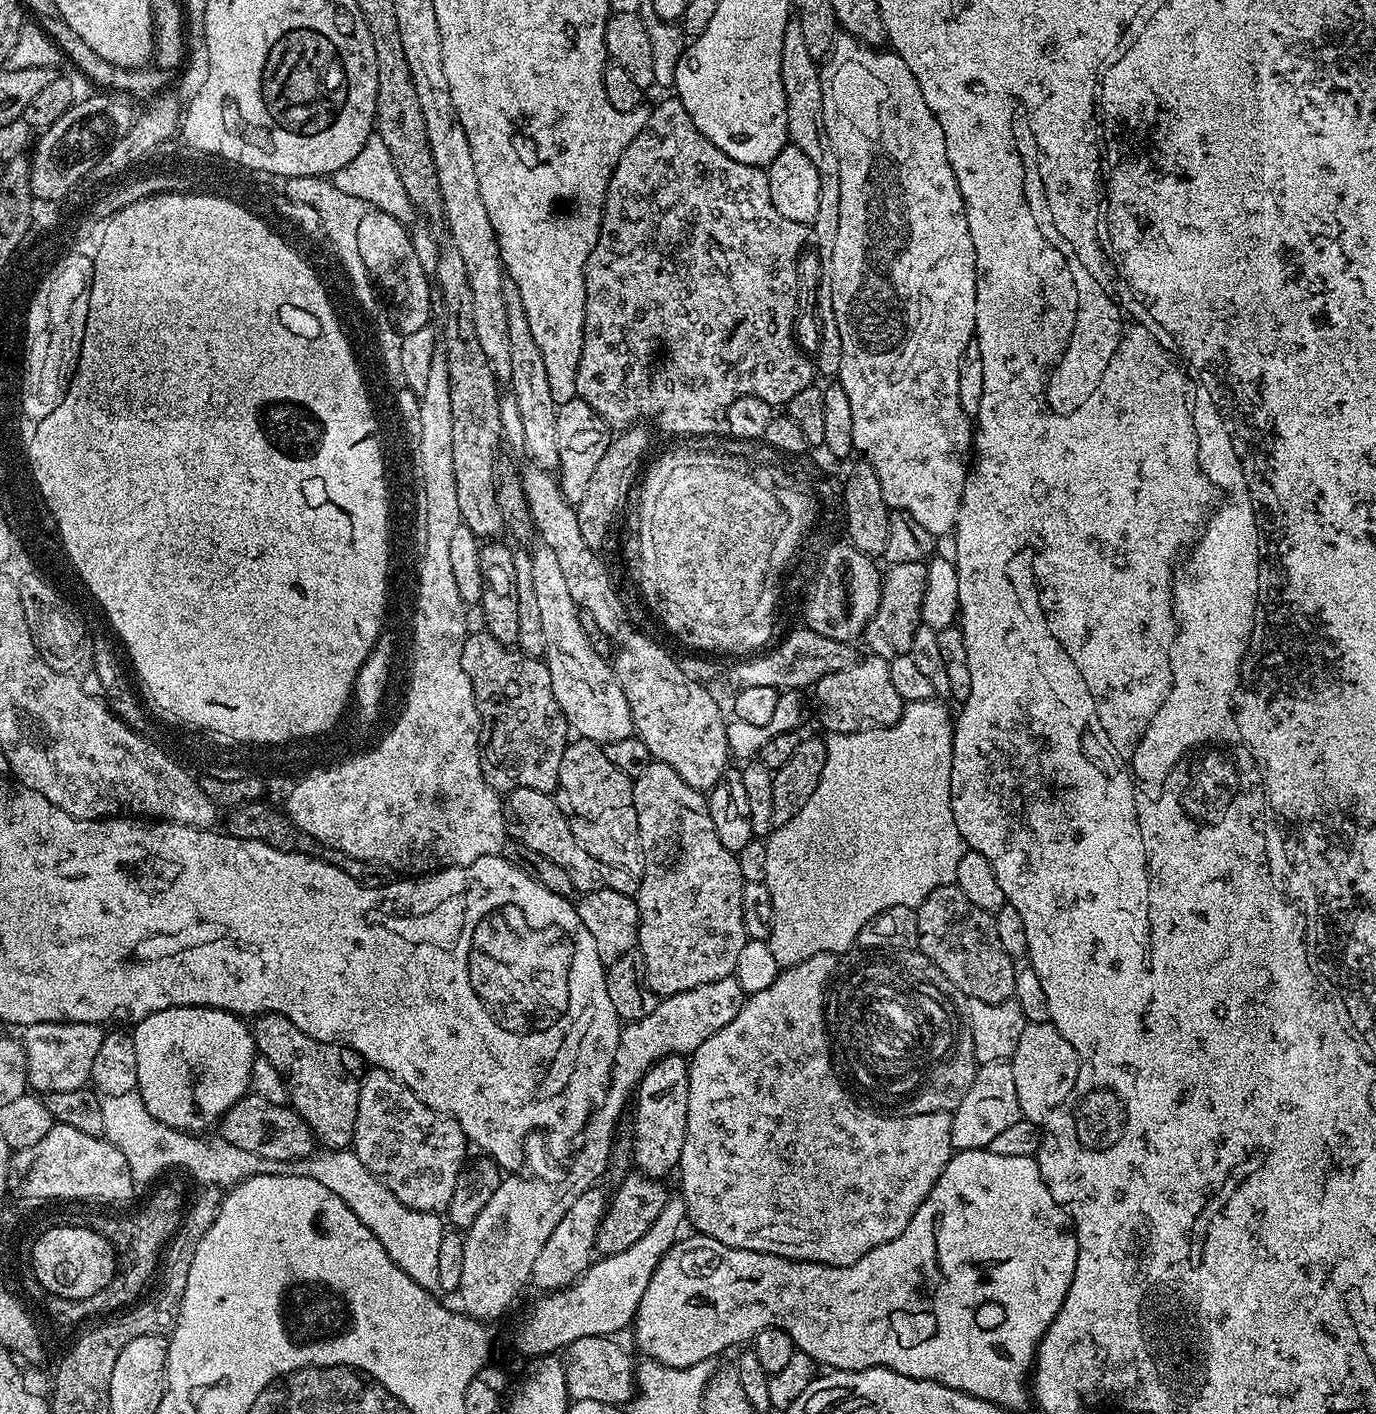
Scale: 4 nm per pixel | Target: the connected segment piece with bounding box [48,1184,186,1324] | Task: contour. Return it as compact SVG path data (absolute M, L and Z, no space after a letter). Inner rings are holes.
M164 1184L148 1200L148 1205L137 1216L129 1220L116 1220L112 1224L112 1232L107 1233L108 1241L116 1249L116 1273L114 1278L98 1294L85 1300L71 1302L52 1302L48 1312L60 1324L76 1324L87 1316L96 1316L99 1312L116 1314L129 1306L135 1305L145 1295L149 1287L148 1279L155 1277L162 1253L169 1240L176 1234L181 1219L186 1211L186 1199L180 1188L172 1184ZM144 1287L145 1292L144 1292ZM120 1308L120 1309L119 1309Z

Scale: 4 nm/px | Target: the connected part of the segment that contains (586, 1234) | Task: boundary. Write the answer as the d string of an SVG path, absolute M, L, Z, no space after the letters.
M599 1187L586 1190L581 1197L574 1202L570 1210L566 1211L558 1226L550 1233L550 1238L543 1243L538 1258L534 1261L531 1272L531 1283L537 1284L540 1290L559 1290L567 1288L569 1284L576 1283L582 1273L588 1269L588 1265L594 1259L594 1247L596 1244L596 1231L604 1217L606 1196L599 1192Z

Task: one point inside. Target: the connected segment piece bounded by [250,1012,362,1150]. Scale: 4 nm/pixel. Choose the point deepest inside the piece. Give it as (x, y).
(323, 1079)

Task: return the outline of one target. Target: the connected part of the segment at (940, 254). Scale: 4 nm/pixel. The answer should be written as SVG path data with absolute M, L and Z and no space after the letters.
M840 34L837 35L836 41L832 44L832 51L827 57L826 62L819 65L820 81L822 82L822 118L826 122L828 137L836 151L836 157L838 158L838 178L840 179L838 238L834 238L834 258L830 265L830 271L832 271L832 277L830 277L832 286L832 309L834 310L834 318L836 319L836 329L842 338L842 366L838 373L838 383L845 388L846 396L850 400L851 417L853 419L854 449L857 453L861 452L860 456L871 464L873 470L877 472L878 481L881 483L882 497L884 497L889 509L910 514L910 518L914 518L914 522L926 526L926 530L930 530L932 536L940 537L951 533L953 529L955 529L958 510L960 509L960 503L964 497L964 487L966 486L966 478L968 477L970 453L974 448L973 421L962 410L962 402L958 402L958 362L962 362L962 354L966 350L966 346L973 343L976 334L976 255L974 254L974 238L970 238L970 226L966 218L964 199L958 190L958 182L954 178L954 170L950 166L950 158L946 154L946 138L942 134L942 126L938 126L938 118L934 118L930 106L926 106L926 98L922 98L922 90L918 90L918 82L914 78L914 74L910 74L910 66L906 66L906 62L902 62L902 58L898 53L891 50L885 50L885 52L880 51L884 50L871 44L865 44L863 40L856 40L853 36Z

